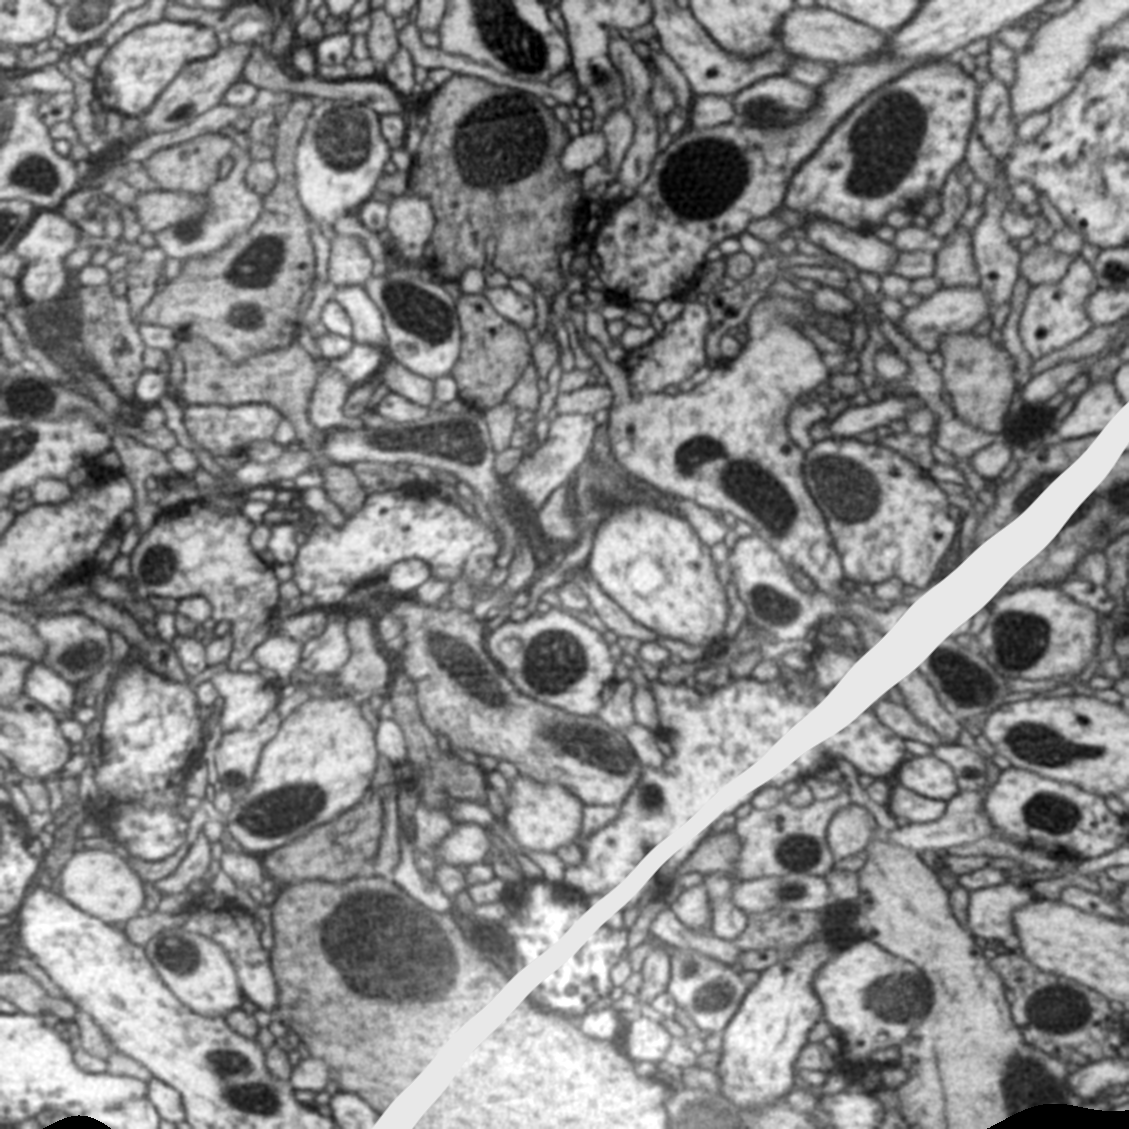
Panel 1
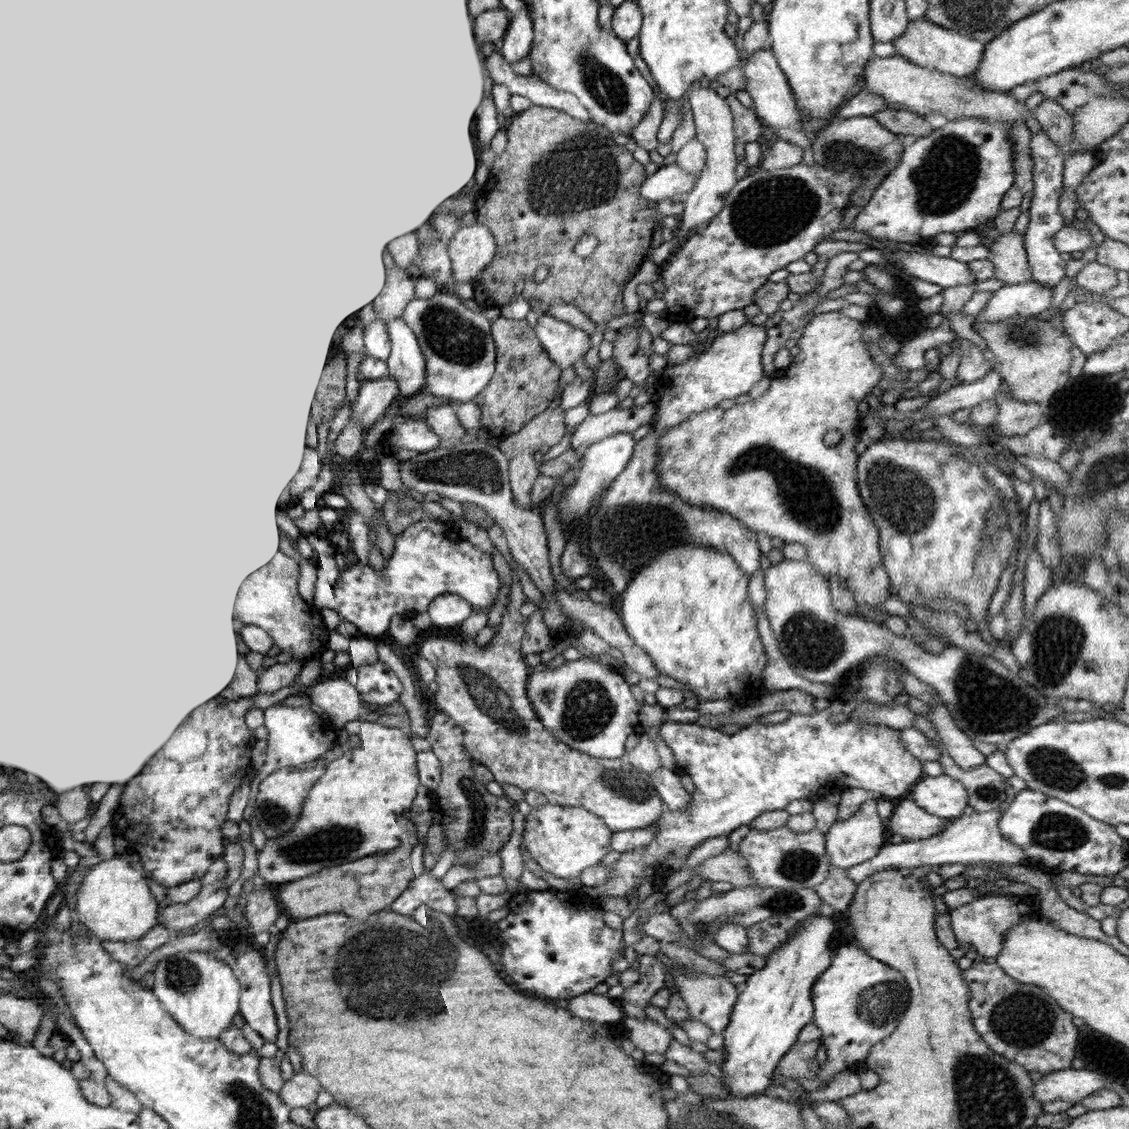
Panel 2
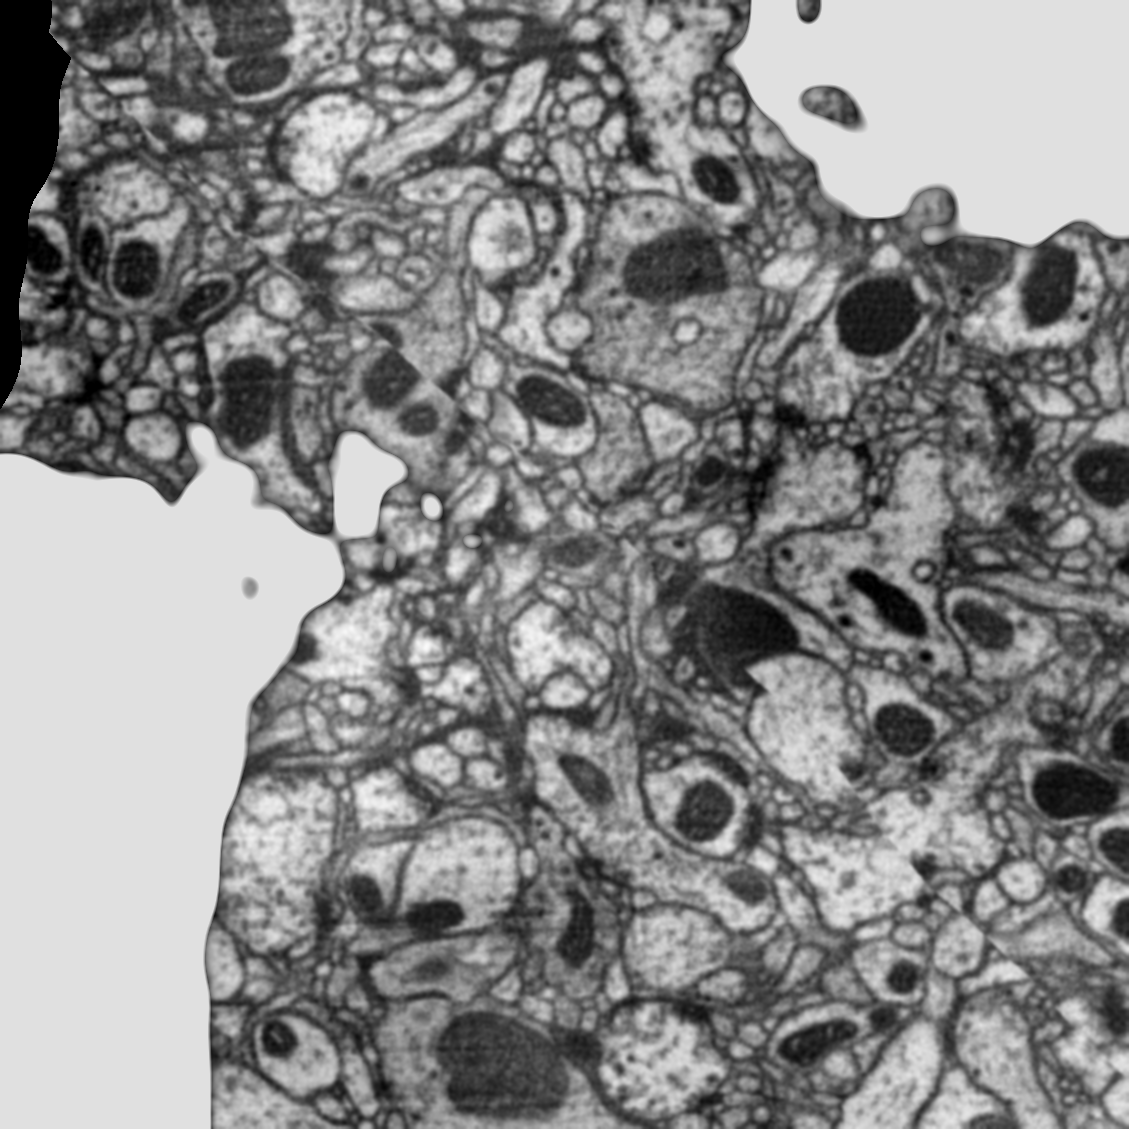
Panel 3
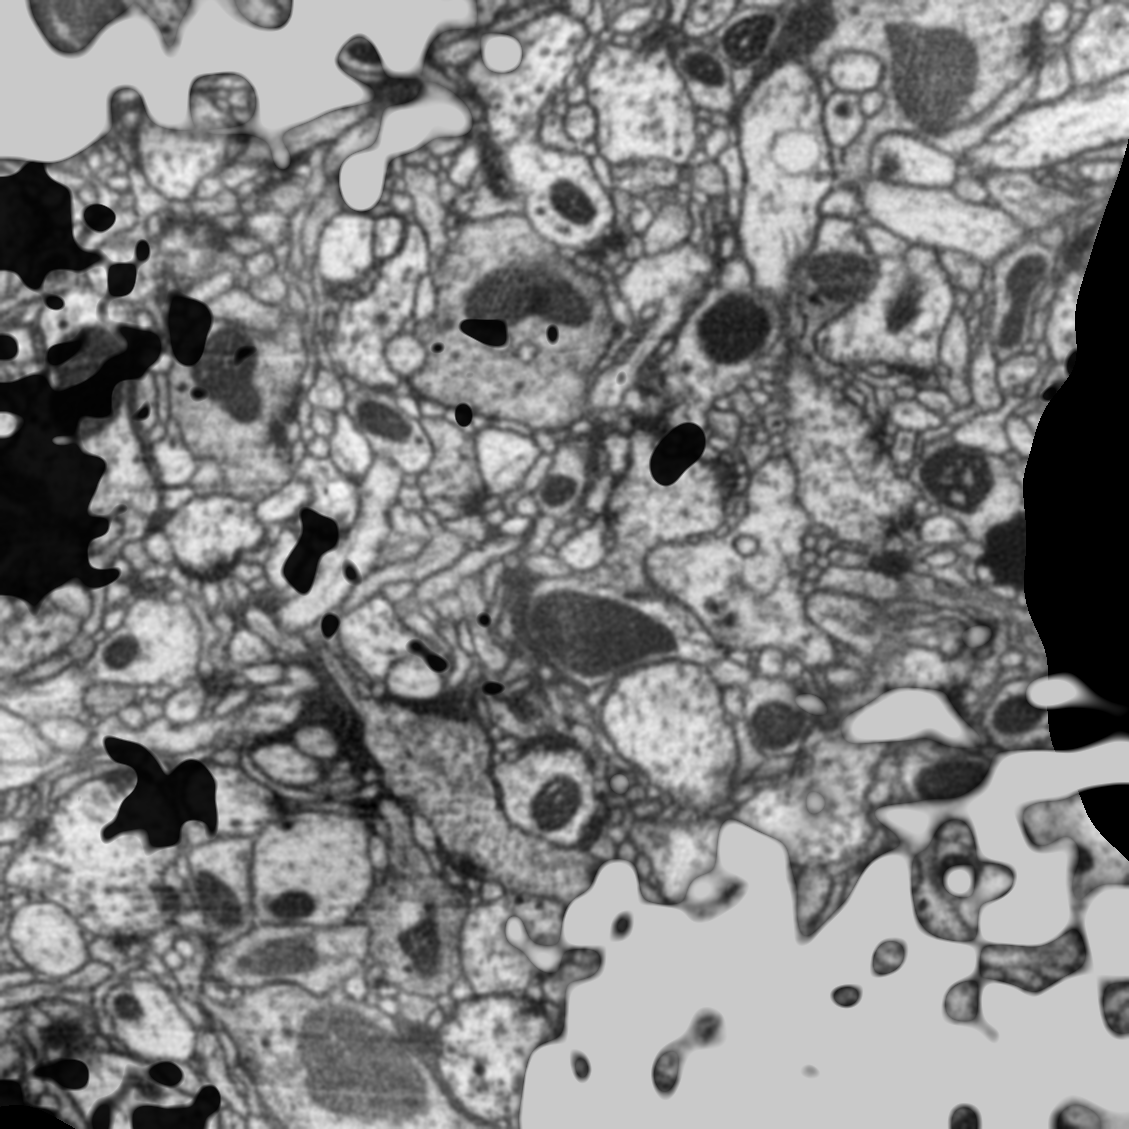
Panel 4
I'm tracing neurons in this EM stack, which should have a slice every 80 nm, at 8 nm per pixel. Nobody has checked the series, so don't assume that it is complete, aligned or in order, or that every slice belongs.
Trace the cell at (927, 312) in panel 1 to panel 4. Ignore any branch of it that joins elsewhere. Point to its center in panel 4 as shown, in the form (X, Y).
(986, 434)

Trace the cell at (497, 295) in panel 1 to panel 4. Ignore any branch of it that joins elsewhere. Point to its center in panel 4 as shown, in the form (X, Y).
(506, 454)

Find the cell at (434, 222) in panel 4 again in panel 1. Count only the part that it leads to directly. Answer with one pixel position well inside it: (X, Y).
(383, 40)

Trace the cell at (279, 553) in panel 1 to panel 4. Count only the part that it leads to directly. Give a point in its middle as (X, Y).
(246, 649)

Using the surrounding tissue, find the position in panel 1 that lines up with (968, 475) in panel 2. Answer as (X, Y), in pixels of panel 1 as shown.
(910, 480)

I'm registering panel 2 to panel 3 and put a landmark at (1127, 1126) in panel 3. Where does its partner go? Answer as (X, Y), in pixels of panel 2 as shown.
(1025, 982)

